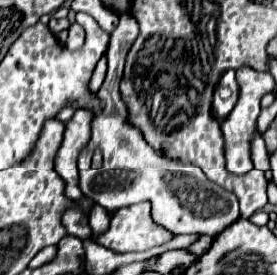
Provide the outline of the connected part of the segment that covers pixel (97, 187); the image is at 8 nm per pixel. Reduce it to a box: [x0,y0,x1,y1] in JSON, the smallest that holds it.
[79,16,239,236]

